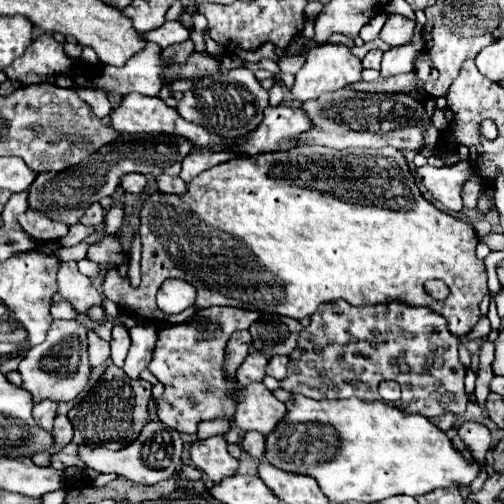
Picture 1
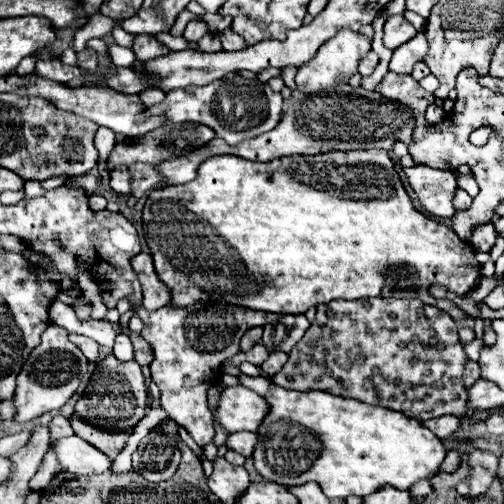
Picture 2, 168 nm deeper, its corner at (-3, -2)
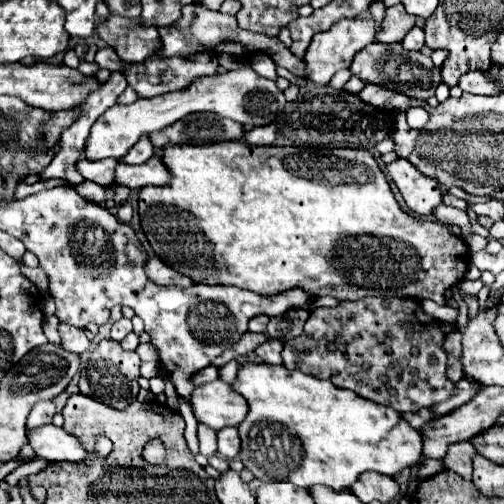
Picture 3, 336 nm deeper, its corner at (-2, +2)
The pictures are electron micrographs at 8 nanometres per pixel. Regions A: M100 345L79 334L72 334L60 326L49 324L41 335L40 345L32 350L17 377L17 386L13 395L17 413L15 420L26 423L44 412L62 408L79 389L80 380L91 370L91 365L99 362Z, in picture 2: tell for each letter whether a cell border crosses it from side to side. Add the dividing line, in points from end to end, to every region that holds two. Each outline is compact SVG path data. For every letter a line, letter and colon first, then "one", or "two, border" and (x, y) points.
A: two, border (69, 333), (68, 338), (83, 353), (90, 365)

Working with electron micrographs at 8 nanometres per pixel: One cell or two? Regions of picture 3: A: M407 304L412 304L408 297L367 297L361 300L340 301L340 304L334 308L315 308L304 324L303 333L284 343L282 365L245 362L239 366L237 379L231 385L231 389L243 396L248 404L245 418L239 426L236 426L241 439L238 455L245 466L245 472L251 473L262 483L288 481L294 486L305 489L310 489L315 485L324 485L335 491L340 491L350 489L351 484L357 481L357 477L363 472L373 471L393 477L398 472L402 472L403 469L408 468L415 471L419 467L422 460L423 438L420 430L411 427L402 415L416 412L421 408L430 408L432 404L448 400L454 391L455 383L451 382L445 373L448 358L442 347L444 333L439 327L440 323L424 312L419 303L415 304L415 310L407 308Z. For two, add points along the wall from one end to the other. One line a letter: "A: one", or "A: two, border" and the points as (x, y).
A: two, border (282, 365), (299, 369), (315, 377), (330, 379), (339, 387), (350, 389), (402, 414)

